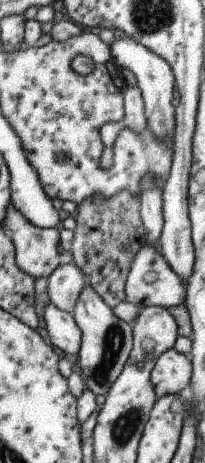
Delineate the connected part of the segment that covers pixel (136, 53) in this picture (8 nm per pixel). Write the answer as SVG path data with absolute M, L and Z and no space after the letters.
M126 35L122 36L120 40L114 40L109 49L111 58L118 68L130 70L136 78L136 86L142 96L145 121L150 132L160 140L168 140L170 150L172 150L174 148L174 107L171 100L174 96L172 94L174 92L174 75L170 66L160 56L154 56L154 52L140 46L138 42L134 42Z

